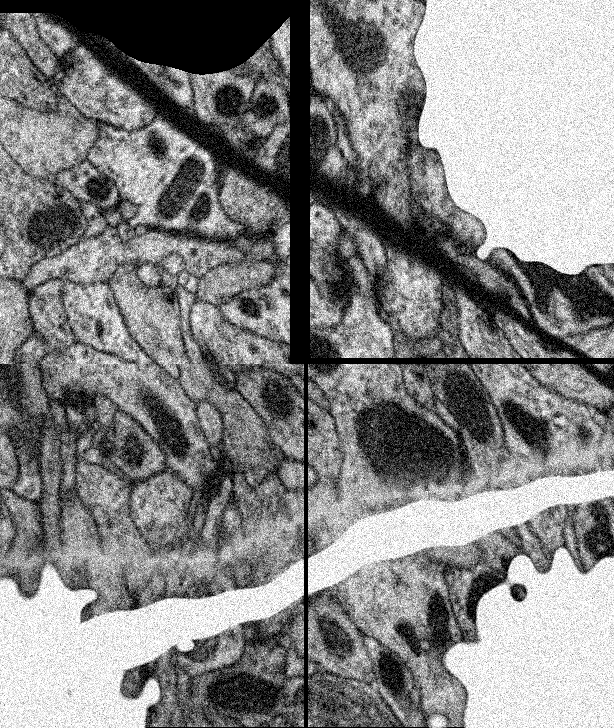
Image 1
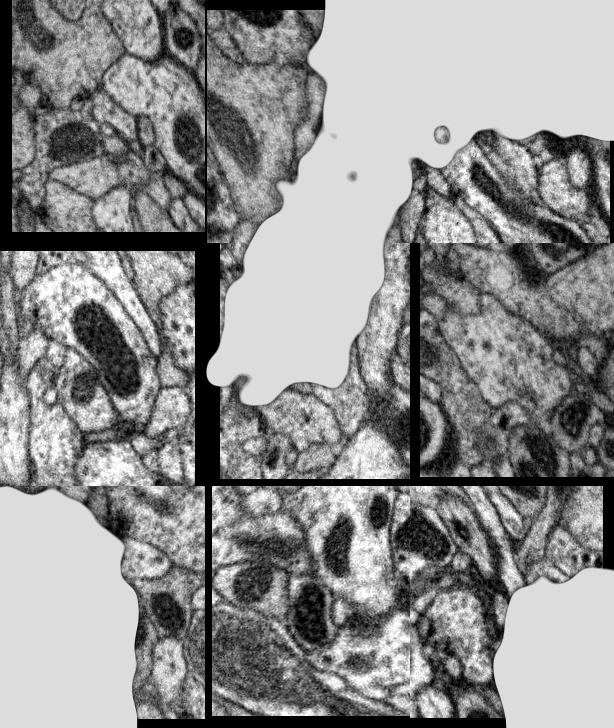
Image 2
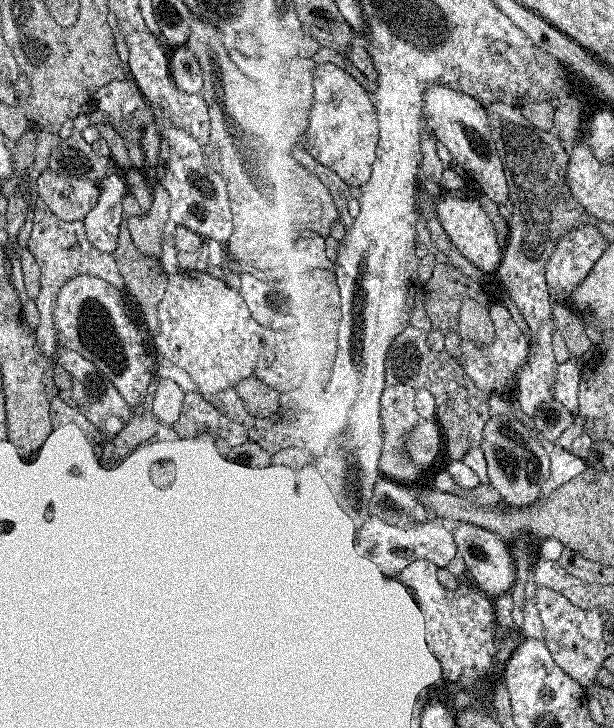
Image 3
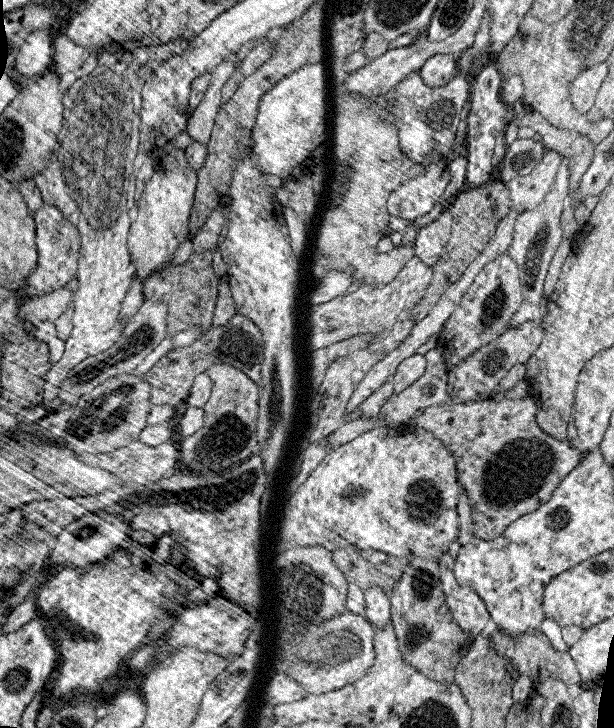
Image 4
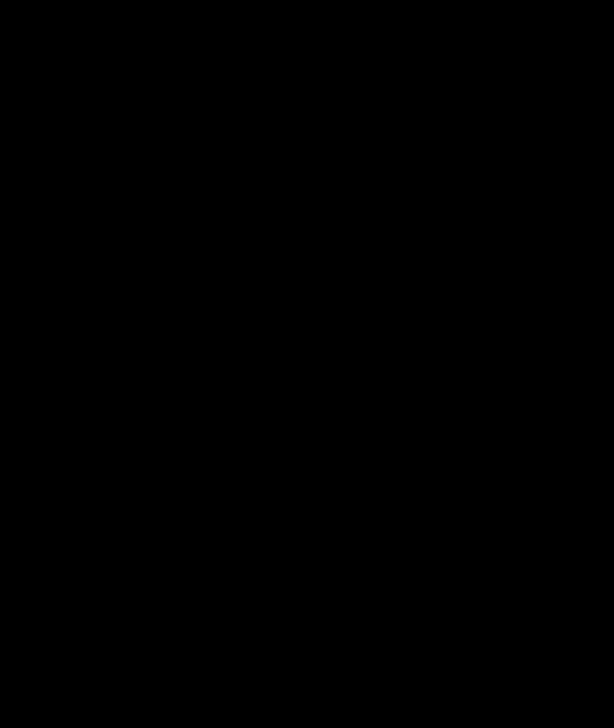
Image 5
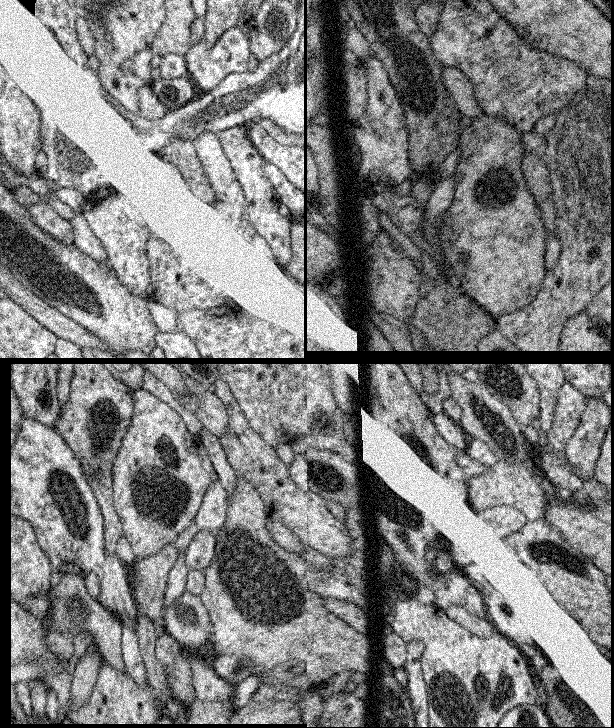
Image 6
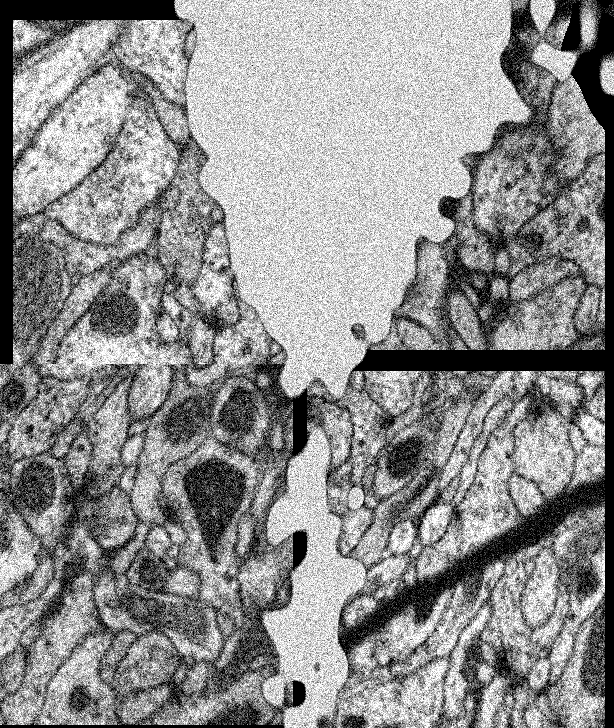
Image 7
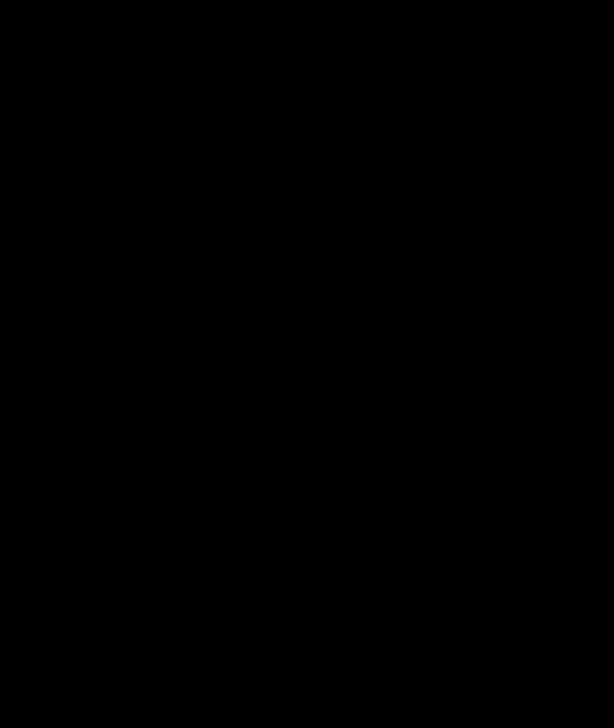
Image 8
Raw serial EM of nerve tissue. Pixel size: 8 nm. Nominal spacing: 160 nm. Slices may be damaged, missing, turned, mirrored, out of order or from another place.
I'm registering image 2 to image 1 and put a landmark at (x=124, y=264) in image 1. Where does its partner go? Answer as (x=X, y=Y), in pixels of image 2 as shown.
(x=138, y=191)

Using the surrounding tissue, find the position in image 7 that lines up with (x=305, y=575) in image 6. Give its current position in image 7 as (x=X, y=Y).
(x=577, y=641)

